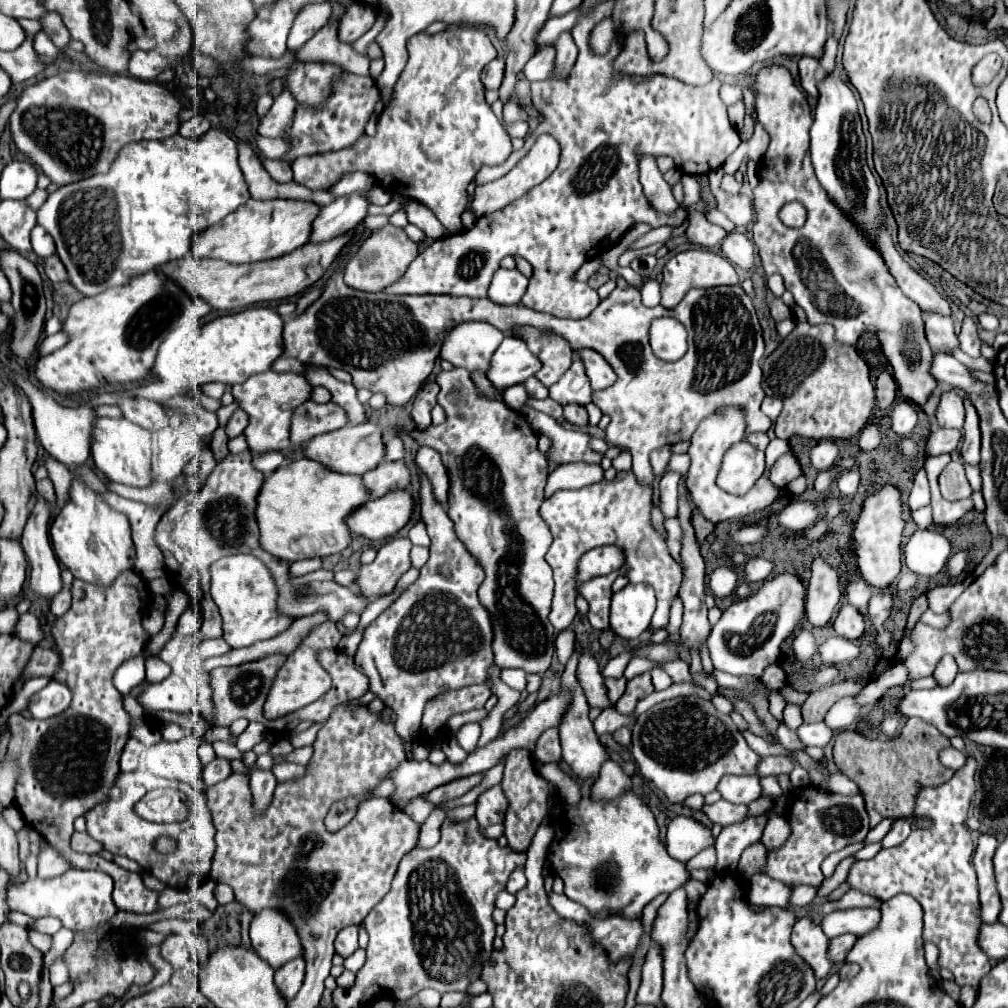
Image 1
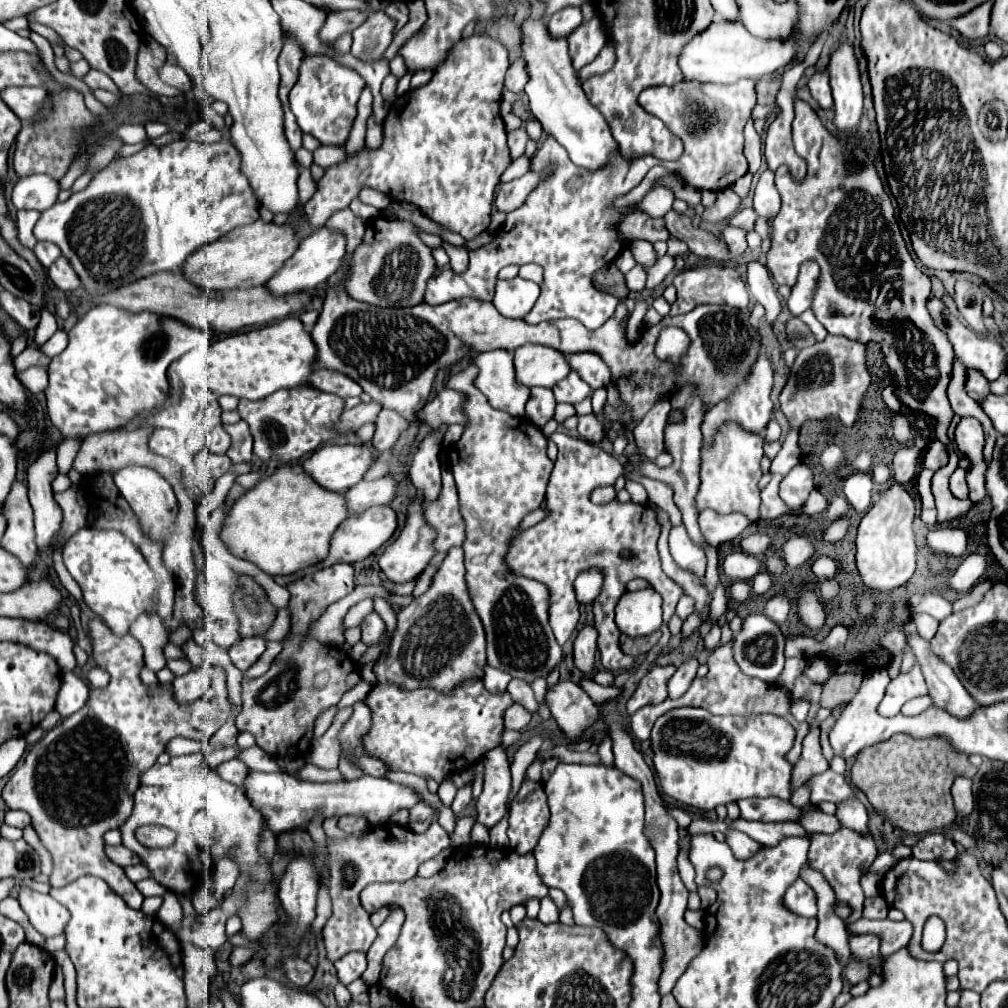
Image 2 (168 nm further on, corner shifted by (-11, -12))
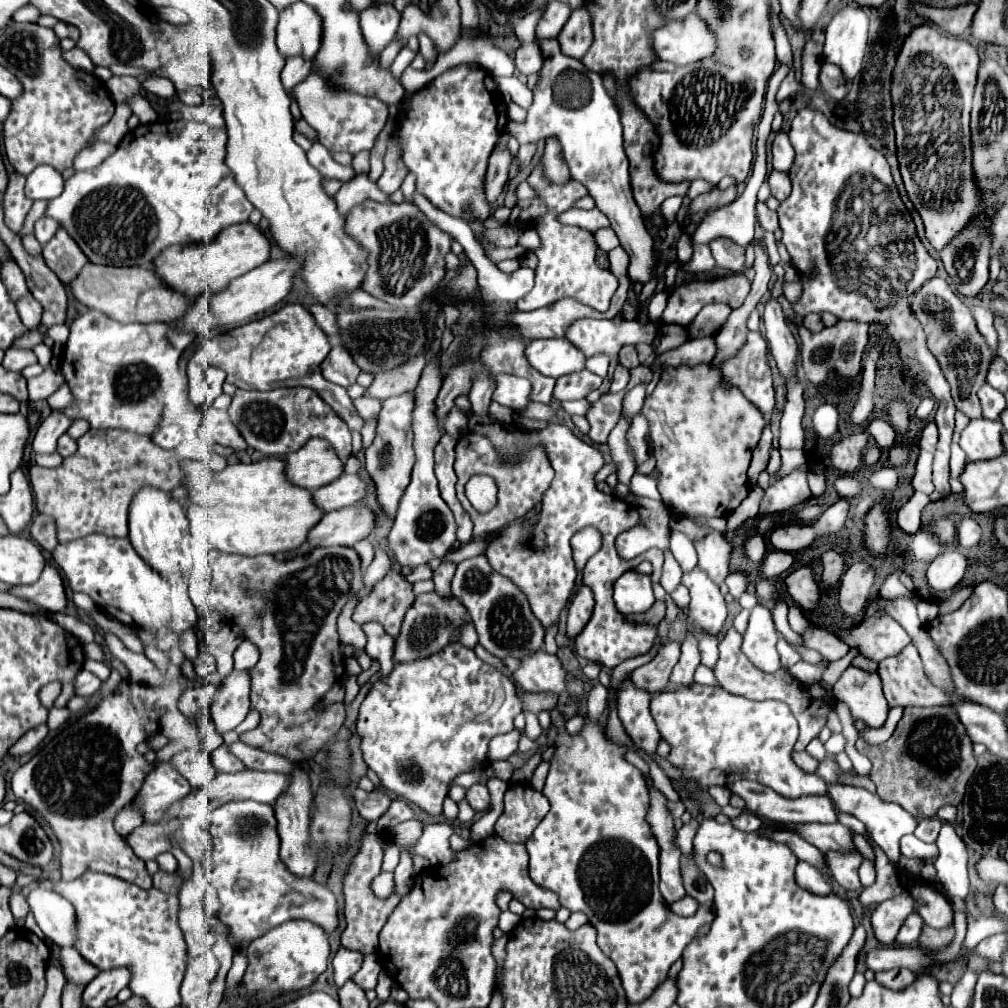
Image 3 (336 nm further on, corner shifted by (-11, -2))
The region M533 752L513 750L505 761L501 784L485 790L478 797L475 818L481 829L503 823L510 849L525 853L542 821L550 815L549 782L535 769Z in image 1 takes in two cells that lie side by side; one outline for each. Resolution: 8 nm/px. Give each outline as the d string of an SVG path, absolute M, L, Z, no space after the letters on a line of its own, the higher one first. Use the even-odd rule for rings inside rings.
M523 749L513 750L505 761L501 788L508 798L509 807L505 813L505 837L510 849L525 853L542 821L550 815L548 804L549 782L535 769L533 752Z
M501 784L485 790L478 797L475 818L481 829L486 829L491 825L501 824L505 821L505 813L508 810L509 802Z

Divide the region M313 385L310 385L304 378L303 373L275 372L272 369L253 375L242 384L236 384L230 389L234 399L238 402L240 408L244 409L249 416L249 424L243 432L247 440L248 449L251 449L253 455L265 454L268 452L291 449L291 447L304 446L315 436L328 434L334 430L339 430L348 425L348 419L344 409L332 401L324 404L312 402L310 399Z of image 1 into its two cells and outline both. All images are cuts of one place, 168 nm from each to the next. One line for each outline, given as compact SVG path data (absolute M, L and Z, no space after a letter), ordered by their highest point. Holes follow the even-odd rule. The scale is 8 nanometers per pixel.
M272 369L253 375L242 384L236 384L230 389L240 408L249 416L249 424L243 432L248 449L253 455L291 449L290 426L293 411L311 396L313 385L304 378L303 373L275 372Z
M308 400L293 411L290 440L293 447L304 446L315 436L328 434L348 425L344 409L332 401L318 404Z

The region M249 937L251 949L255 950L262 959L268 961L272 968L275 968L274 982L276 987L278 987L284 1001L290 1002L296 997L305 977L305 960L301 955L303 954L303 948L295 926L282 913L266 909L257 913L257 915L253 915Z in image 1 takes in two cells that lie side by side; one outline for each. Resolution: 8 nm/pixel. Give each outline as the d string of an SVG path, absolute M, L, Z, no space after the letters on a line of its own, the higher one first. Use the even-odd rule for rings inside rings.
M266 909L253 915L249 937L251 949L275 969L303 954L295 926L276 910Z
M297 956L295 960L289 960L282 968L275 969L274 982L285 1002L296 997L305 977L305 960L303 956Z

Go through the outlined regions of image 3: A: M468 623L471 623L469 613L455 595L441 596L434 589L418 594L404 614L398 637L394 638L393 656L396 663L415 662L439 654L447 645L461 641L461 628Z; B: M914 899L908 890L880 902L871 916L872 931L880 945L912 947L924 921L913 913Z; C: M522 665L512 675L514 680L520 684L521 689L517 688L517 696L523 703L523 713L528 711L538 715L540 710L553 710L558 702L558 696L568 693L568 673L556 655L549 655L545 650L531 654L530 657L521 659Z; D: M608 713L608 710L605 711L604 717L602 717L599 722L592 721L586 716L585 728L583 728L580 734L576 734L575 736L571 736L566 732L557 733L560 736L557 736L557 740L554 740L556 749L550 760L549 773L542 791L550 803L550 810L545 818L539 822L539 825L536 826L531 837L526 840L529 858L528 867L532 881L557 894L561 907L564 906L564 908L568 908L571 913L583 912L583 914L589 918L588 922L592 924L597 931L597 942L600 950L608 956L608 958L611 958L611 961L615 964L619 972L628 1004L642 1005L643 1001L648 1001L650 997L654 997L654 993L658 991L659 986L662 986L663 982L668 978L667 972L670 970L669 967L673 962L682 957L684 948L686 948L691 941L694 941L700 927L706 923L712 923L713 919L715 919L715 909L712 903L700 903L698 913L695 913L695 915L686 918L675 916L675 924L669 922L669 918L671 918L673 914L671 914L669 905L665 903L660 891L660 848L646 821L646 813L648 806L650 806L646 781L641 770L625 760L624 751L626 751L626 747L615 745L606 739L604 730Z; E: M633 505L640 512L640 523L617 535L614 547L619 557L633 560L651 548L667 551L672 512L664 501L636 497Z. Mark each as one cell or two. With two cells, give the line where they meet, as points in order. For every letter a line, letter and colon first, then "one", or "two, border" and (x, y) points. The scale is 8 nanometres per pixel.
A: one
B: two, border (912, 913), (902, 922), (898, 929), (895, 936), (895, 945)
C: two, border (520, 689), (531, 692), (551, 692), (557, 697)
D: one
E: one

